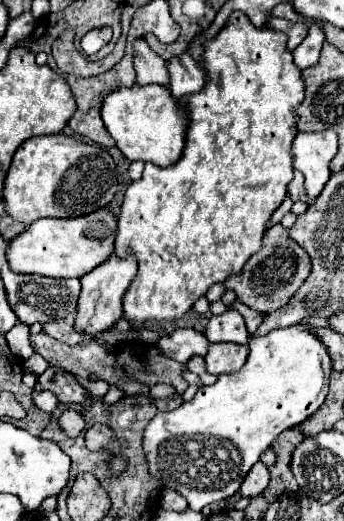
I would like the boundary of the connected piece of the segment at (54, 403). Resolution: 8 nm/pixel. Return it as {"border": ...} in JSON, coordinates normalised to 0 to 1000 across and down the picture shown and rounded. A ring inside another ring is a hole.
{"border":[[[142,750],[96,754],[96,766],[102,766],[108,781],[119,781],[119,789],[137,789],[137,793],[154,793],[172,781],[172,766],[154,754],[142,754]]]}

